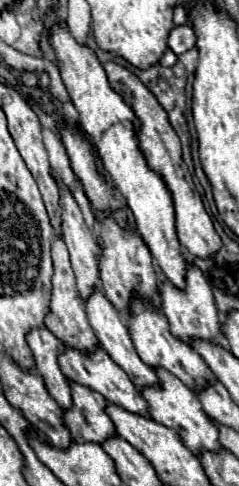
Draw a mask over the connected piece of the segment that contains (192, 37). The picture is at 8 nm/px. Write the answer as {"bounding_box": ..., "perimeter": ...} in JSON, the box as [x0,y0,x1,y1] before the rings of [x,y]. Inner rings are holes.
{"bounding_box":[168,25,196,55],"perimeter":[[[178,25],[170,31],[170,37],[168,37],[168,47],[176,53],[176,55],[182,55],[184,51],[192,49],[196,45],[196,33],[190,25]]]}

